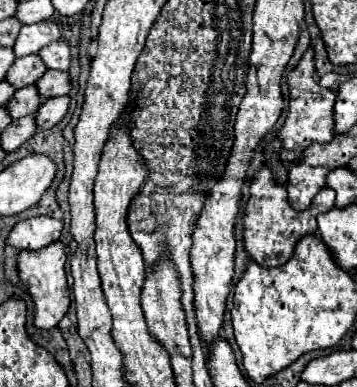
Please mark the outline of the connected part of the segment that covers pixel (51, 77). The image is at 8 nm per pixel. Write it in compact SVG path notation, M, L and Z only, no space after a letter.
M47 70L37 82L39 94L43 98L55 98L55 96L65 96L71 92L71 80L69 80L69 72L55 72L55 70Z

